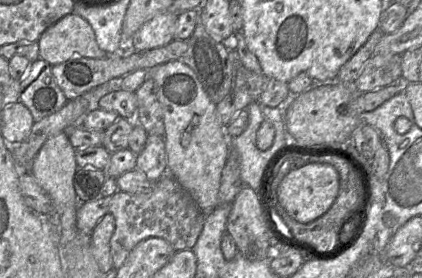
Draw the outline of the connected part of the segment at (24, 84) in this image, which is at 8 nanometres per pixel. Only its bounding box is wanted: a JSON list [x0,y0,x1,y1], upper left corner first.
[19,58,67,122]

